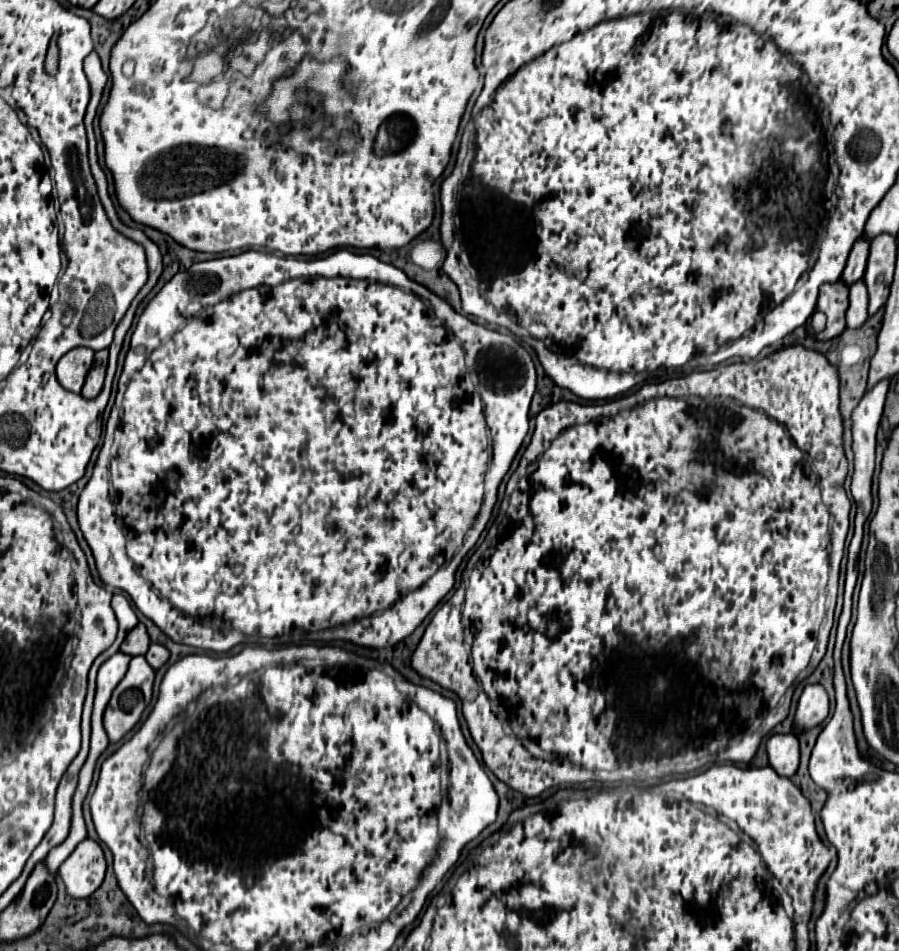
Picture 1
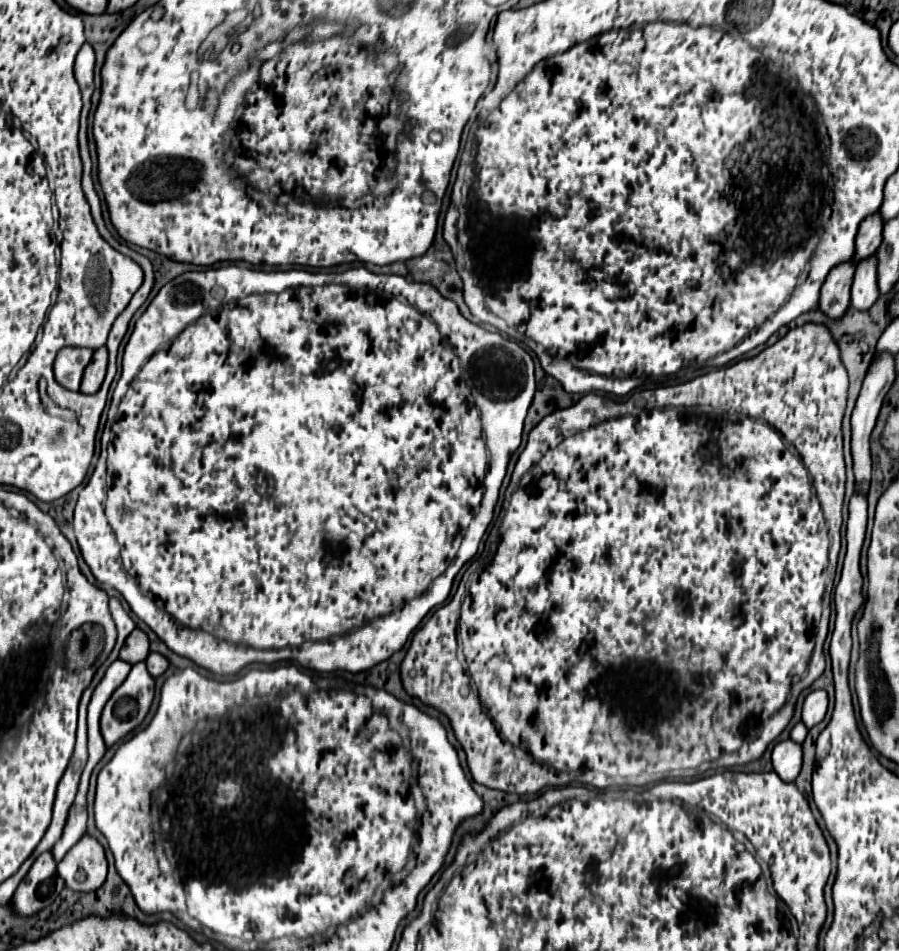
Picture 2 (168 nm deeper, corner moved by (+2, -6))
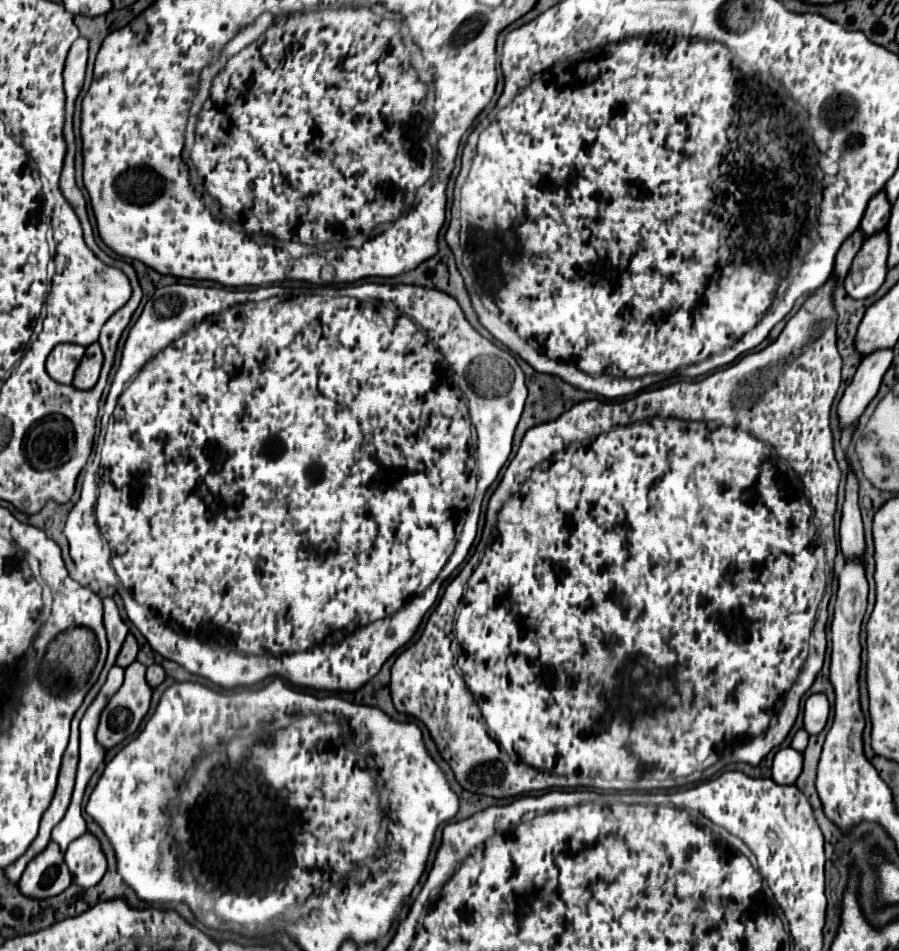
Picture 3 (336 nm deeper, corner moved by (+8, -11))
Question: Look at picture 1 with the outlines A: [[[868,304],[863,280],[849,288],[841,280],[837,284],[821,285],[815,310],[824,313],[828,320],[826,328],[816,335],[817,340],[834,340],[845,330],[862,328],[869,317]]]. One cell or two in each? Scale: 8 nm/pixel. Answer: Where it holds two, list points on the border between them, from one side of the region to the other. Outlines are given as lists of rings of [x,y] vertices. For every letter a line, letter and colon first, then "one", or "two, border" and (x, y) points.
A: two, border (849, 288), (848, 306), (844, 314), (845, 327), (847, 329)

